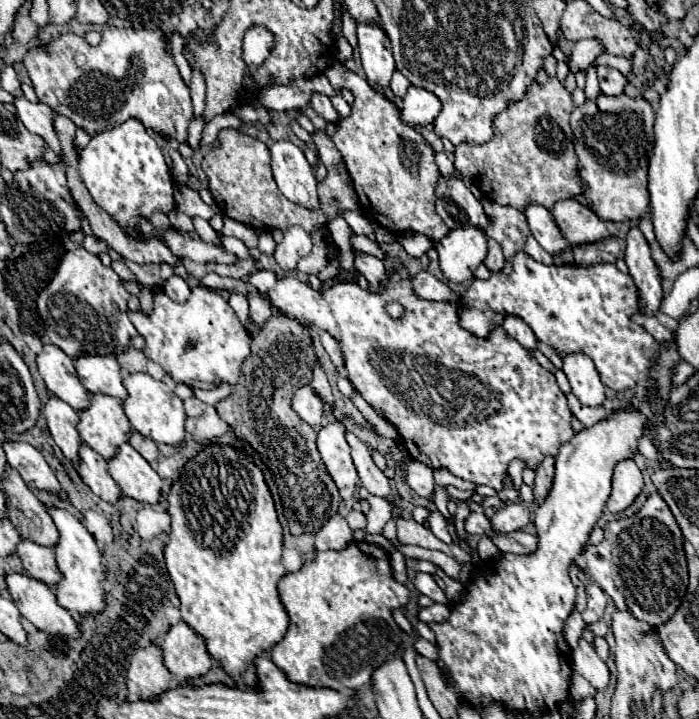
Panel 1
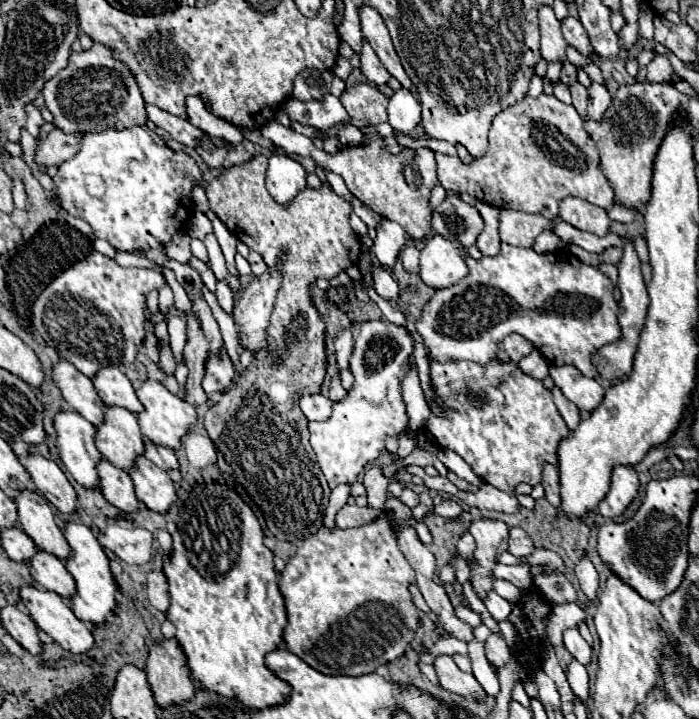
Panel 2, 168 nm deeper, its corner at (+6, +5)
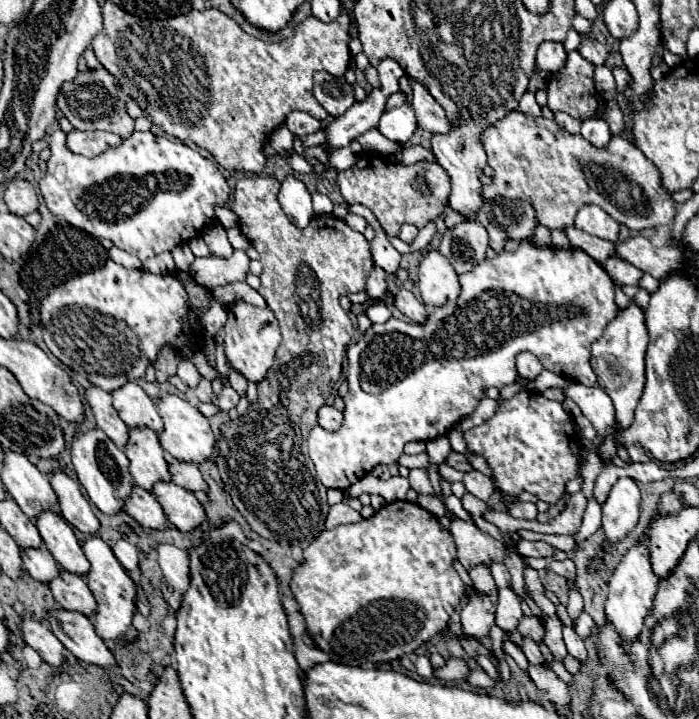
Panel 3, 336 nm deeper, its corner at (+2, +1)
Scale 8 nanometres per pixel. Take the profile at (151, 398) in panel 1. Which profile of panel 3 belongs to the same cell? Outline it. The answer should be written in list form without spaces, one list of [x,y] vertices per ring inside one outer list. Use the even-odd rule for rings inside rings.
[[[167,394],[167,396],[157,398],[155,406],[159,410],[159,416],[163,418],[163,432],[159,432],[159,442],[165,452],[169,452],[177,460],[193,462],[193,464],[199,464],[199,462],[205,462],[211,458],[215,436],[209,428],[207,418],[195,406],[191,406],[189,402],[181,400],[175,394]]]

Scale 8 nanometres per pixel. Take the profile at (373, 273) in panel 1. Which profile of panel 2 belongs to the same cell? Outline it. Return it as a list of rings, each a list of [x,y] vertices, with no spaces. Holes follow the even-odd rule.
[[[379,266],[373,268],[373,288],[385,300],[399,300],[399,296],[401,296],[397,280],[391,276],[391,272],[387,272]]]

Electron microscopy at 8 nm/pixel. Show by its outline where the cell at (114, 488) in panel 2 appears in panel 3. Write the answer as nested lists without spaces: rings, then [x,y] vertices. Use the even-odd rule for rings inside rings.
[[[133,486],[131,494],[123,502],[125,502],[123,510],[131,518],[135,518],[141,526],[145,526],[145,528],[165,528],[167,526],[167,518],[163,514],[163,508],[153,498],[153,494],[147,492],[145,488]]]

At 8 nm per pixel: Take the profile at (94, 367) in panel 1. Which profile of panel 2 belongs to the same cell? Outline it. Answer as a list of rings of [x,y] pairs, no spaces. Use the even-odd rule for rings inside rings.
[[[109,366],[109,368],[103,368],[101,372],[97,372],[97,376],[93,378],[93,386],[107,406],[121,406],[135,414],[145,410],[135,394],[135,388],[131,386],[129,378],[117,366]]]

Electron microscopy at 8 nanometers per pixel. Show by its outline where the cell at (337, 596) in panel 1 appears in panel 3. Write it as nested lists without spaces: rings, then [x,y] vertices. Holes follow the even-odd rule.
[[[391,502],[367,520],[323,530],[303,556],[305,562],[293,570],[291,592],[313,644],[335,662],[341,660],[343,666],[369,668],[415,652],[447,626],[449,616],[465,596],[465,584],[453,568],[453,536],[441,528],[435,516],[411,502]]]

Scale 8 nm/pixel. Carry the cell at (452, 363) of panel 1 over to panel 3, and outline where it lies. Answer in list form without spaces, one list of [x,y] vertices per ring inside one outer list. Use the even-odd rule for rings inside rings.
[[[519,392],[509,400],[501,400],[497,412],[493,418],[485,420],[481,426],[475,426],[467,432],[463,432],[467,450],[471,454],[479,454],[485,458],[489,468],[493,470],[493,486],[509,496],[517,496],[523,490],[535,494],[539,500],[547,504],[555,504],[563,496],[565,482],[573,480],[577,476],[579,468],[579,436],[575,430],[575,424],[571,416],[563,410],[559,402],[547,400],[539,392]]]

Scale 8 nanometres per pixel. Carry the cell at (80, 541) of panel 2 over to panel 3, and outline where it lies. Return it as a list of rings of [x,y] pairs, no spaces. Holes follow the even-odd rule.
[[[93,534],[91,538],[85,540],[83,552],[91,564],[85,578],[87,578],[89,590],[95,596],[95,602],[97,602],[97,610],[91,616],[91,622],[95,626],[97,636],[101,636],[103,640],[117,640],[117,638],[133,640],[133,638],[137,638],[137,630],[131,624],[133,610],[135,610],[135,594],[137,594],[135,582],[127,576],[125,568],[119,564],[119,560],[111,552],[111,548],[97,534]]]

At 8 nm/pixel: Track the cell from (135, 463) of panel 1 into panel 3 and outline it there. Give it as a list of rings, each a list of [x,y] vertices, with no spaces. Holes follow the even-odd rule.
[[[157,482],[151,494],[161,504],[167,520],[183,532],[197,528],[205,520],[201,502],[189,490],[173,482]]]

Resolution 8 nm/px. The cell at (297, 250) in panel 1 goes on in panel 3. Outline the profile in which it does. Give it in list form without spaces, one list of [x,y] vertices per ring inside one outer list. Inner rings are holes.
[[[235,304],[229,308],[229,320],[223,328],[225,338],[225,356],[229,364],[239,370],[247,380],[259,382],[265,378],[265,372],[271,368],[275,350],[281,344],[281,334],[277,326],[277,318],[269,306],[259,308],[253,304]]]

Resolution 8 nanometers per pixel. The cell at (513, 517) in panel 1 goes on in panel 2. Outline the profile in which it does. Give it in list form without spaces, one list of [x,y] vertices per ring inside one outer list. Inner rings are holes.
[[[475,520],[469,528],[473,534],[477,548],[473,556],[467,560],[469,574],[471,574],[471,586],[475,594],[485,600],[487,594],[493,590],[493,568],[499,560],[499,556],[507,550],[507,524],[499,520]]]

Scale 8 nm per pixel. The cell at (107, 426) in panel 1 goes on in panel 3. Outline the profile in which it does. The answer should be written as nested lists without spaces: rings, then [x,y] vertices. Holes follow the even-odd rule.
[[[129,428],[129,440],[123,448],[129,458],[129,474],[135,484],[151,490],[157,480],[171,480],[159,438],[149,428]]]

